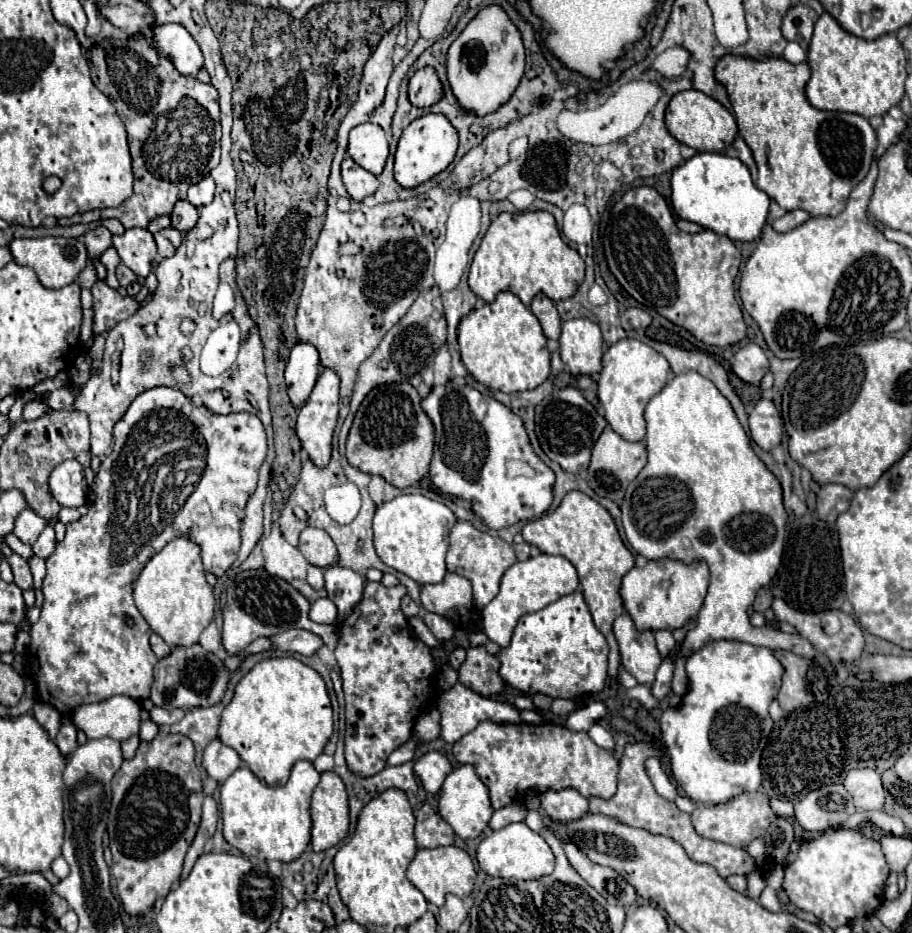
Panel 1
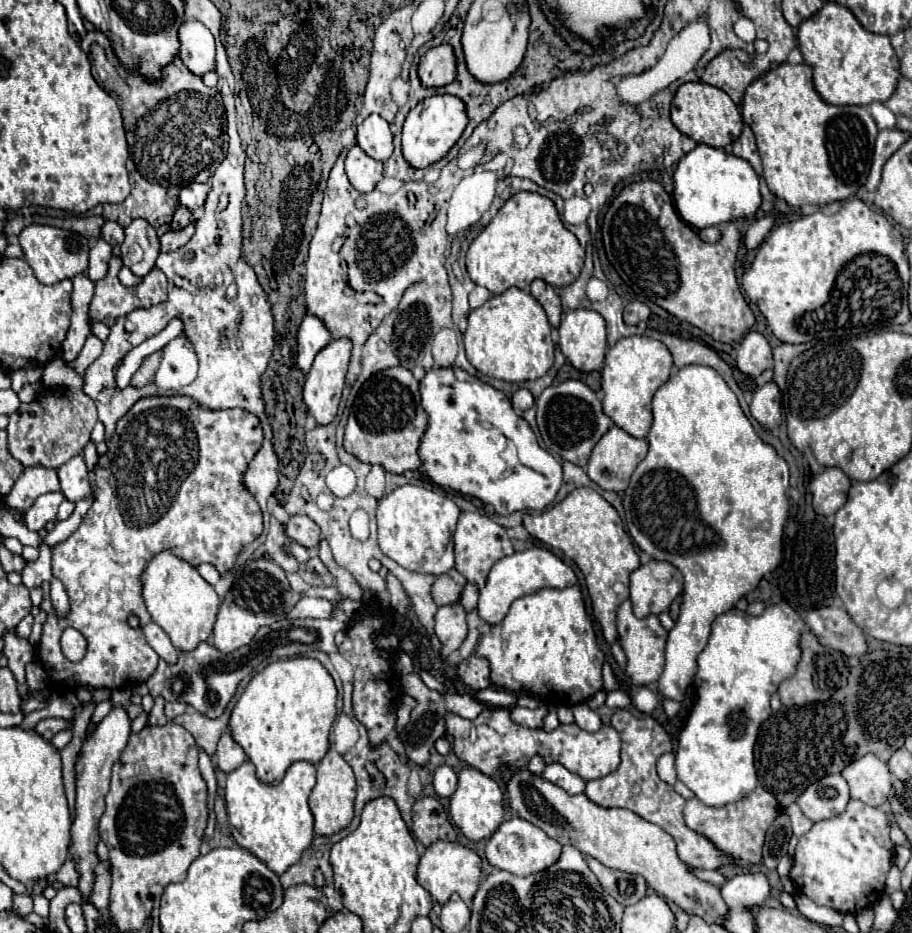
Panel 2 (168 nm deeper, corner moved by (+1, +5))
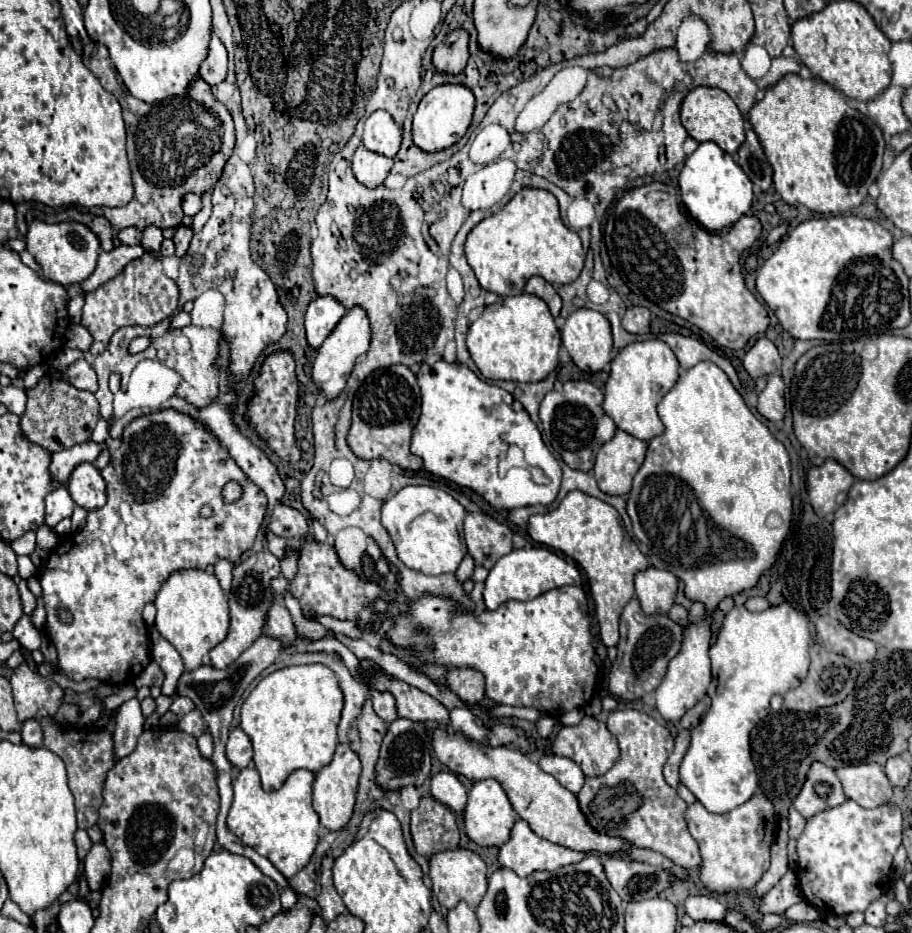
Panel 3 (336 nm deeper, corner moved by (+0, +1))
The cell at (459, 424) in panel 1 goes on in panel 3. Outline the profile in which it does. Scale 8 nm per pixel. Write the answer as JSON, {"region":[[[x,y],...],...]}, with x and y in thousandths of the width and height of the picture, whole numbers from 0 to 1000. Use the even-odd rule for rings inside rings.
{"region":[[[478,386],[476,390],[465,388],[458,399],[458,414],[463,420],[463,439],[458,454],[452,465],[452,487],[461,489],[465,493],[465,504],[474,510],[493,514],[502,521],[515,523],[524,532],[529,532],[537,542],[544,547],[564,547],[564,544],[575,544],[575,542],[603,542],[614,525],[616,517],[616,504],[614,497],[603,482],[596,478],[592,461],[588,454],[581,450],[577,439],[564,439],[564,427],[555,418],[535,412],[526,407],[513,392],[504,388],[487,388]],[[559,478],[568,478],[575,484],[575,493],[592,504],[592,510],[581,510],[581,508],[546,508],[546,495],[555,491],[555,484]]]}

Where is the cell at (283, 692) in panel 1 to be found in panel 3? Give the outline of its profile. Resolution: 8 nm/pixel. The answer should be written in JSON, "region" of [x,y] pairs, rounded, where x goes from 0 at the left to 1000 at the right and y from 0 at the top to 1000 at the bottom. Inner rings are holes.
{"region":[[[338,712],[338,714],[316,714],[294,722],[285,733],[274,742],[263,761],[263,780],[272,787],[279,802],[279,819],[285,827],[289,847],[305,847],[311,836],[329,823],[340,827],[349,827],[355,823],[368,804],[371,791],[368,780],[375,763],[375,740],[368,731],[368,725],[355,712]]]}

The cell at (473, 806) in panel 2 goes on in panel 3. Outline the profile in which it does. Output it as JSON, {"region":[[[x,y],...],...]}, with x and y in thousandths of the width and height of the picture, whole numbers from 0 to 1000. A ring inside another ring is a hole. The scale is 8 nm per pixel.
{"region":[[[539,834],[520,838],[520,842],[513,849],[513,862],[509,866],[509,887],[513,898],[524,907],[550,907],[557,900],[561,885],[564,885],[564,868],[550,842]]]}

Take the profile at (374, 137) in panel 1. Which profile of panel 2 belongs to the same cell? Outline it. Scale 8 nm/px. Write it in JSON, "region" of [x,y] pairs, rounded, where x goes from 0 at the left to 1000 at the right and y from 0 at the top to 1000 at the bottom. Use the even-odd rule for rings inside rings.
{"region":[[[416,122],[402,124],[391,135],[391,154],[411,171],[422,174],[431,165],[431,144],[427,131]]]}

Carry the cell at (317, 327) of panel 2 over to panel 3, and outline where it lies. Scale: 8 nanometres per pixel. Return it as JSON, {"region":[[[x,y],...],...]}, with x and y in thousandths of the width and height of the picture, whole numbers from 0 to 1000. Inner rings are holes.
{"region":[[[349,317],[336,332],[336,364],[342,373],[351,373],[353,367],[364,358],[379,332],[373,324],[362,317]]]}

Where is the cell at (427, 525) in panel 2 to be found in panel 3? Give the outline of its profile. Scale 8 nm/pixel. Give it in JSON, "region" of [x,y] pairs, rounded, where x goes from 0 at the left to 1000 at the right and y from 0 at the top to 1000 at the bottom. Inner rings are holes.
{"region":[[[445,521],[419,542],[419,564],[425,568],[436,598],[445,609],[463,615],[500,613],[511,596],[504,568],[511,547],[489,525],[476,521]]]}

